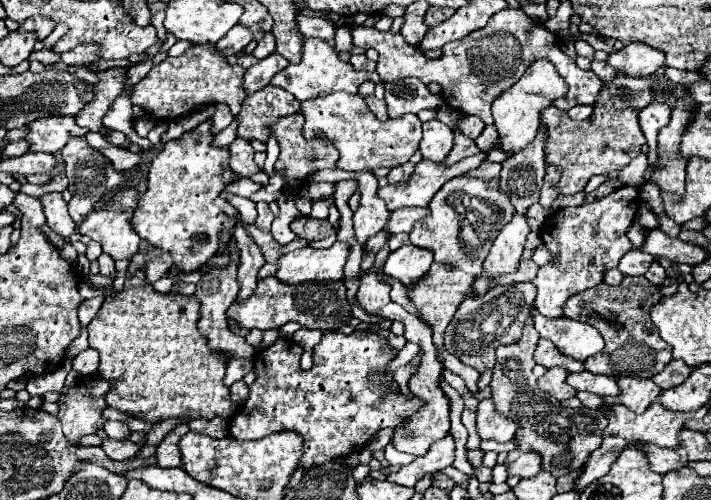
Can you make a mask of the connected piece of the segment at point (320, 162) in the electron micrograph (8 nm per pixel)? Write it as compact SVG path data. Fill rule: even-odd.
M300 113L280 117L270 133L276 135L280 145L280 157L276 163L276 171L284 171L286 177L306 181L306 177L318 169L334 169L336 167L336 149L328 145L328 141L304 141L302 137L304 117Z

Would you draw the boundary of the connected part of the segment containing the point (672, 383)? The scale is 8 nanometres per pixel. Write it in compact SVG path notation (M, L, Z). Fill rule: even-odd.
M672 359L664 367L662 373L658 373L656 377L652 377L652 381L656 381L656 385L660 385L660 389L670 389L670 387L676 387L676 385L684 383L690 373L692 373L692 369L684 361Z

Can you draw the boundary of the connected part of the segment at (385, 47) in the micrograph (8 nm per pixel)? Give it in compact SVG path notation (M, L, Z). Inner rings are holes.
M506 7L498 13L494 13L484 29L476 29L476 33L470 33L468 37L460 41L450 41L444 45L444 55L440 59L428 59L418 47L412 47L404 41L400 33L392 31L378 31L364 25L350 25L352 43L360 49L376 49L380 53L380 59L376 63L376 73L382 81L394 81L398 77L418 77L418 79L432 79L434 83L442 85L444 101L458 109L460 113L472 113L478 115L486 125L492 125L492 101L510 85L514 85L528 65L532 65L540 57L548 57L558 73L568 83L568 93L560 101L554 101L554 105L562 111L572 109L574 105L594 105L602 81L592 71L582 71L572 59L564 55L560 49L560 41L554 33L550 33L542 23L530 19L524 11Z

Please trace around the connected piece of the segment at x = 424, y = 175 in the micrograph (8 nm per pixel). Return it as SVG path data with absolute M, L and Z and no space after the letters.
M480 151L478 155L466 157L464 161L458 161L450 167L446 167L444 163L422 159L410 177L410 183L380 187L378 195L386 201L388 211L396 211L400 207L428 207L428 201L446 181L480 167L486 161L486 155L488 151Z

